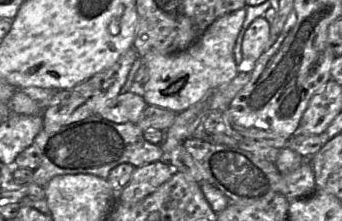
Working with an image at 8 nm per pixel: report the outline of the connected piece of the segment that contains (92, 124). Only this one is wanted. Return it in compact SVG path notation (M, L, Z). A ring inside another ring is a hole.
M99 114L84 120L57 127L55 130L42 129L33 142L41 151L42 161L34 171L31 182L45 185L54 177L69 174L91 174L107 179L113 168L129 163L135 168L161 160L163 150L160 144L145 140L137 124L114 123Z

